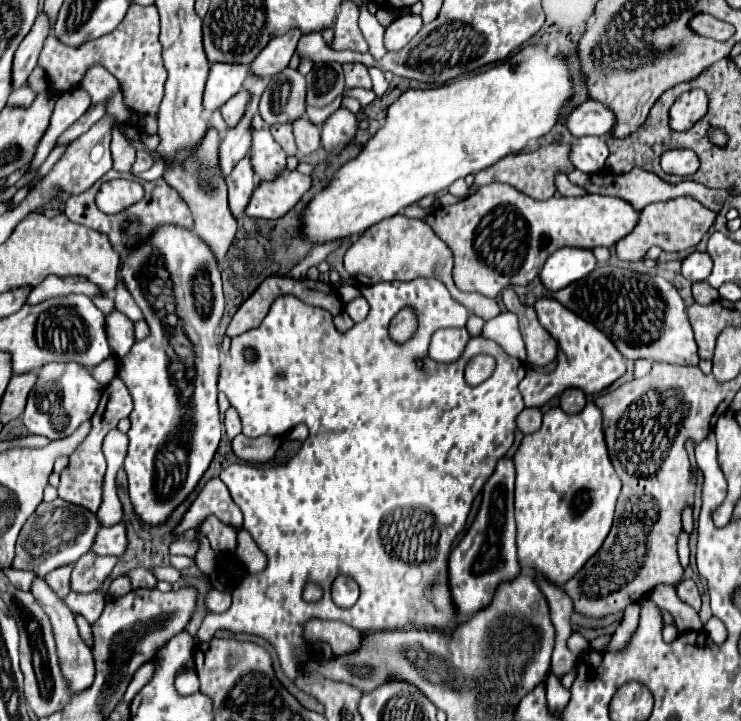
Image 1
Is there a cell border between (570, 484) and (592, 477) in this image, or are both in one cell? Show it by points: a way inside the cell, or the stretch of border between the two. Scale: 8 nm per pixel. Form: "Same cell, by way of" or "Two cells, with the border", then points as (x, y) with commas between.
Same cell, by way of (581, 480)

